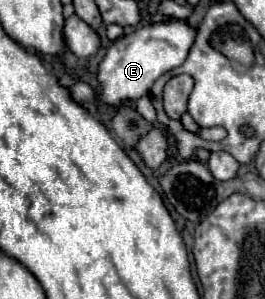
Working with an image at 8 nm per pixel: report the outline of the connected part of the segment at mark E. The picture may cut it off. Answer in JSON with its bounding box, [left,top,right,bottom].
[97,19,197,107]

